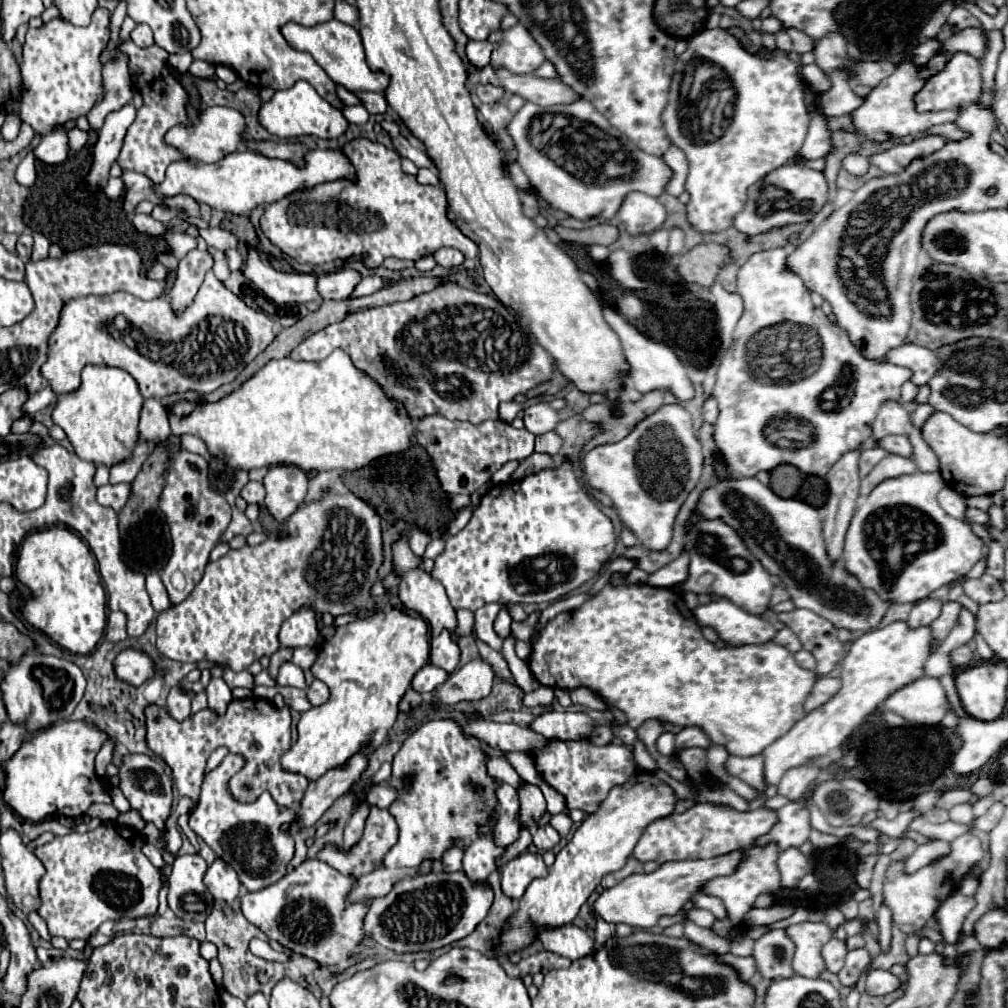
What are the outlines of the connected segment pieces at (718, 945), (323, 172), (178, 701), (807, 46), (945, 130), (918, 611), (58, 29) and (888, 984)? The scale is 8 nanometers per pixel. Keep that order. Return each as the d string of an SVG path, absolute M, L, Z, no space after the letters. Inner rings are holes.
M685 923L685 937L701 947L715 949L717 953L729 953L729 943L719 935L715 935L711 929L701 929L693 923Z
M245 149L231 153L223 157L217 163L187 163L187 161L175 161L167 169L167 177L161 185L155 185L155 191L159 197L171 197L171 195L191 195L199 203L207 203L213 209L233 213L233 215L249 215L259 205L271 205L279 201L281 197L313 189L321 183L331 183L337 179L357 181L357 171L353 169L353 163L349 157L345 157L343 151L307 151L303 155L303 167L299 167L293 161L285 159L271 159L257 151Z
M175 685L167 697L167 709L177 721L183 721L191 715L191 693L185 693L181 685Z
M787 29L789 37L793 39L793 49L795 53L807 53L807 51L813 51L813 39L805 33L801 33L799 29Z
M945 123L945 125L931 127L931 129L925 131L925 133L941 133L941 135L945 135L947 139L963 139L963 137L965 137L965 133L963 133L961 129L957 129L953 123Z
M931 597L915 603L913 609L911 609L911 615L909 615L909 621L907 621L907 623L909 623L911 627L931 625L931 623L939 617L941 605L943 605L943 603L941 603L939 599L931 599Z
M97 9L87 27L73 27L63 19L53 19L41 29L29 29L21 61L21 119L37 133L61 127L69 119L87 115L101 101L99 53L109 39L109 13Z
M873 969L867 973L865 991L869 995L887 995L887 993L893 993L897 987L899 987L899 979L895 975L891 975L889 971Z

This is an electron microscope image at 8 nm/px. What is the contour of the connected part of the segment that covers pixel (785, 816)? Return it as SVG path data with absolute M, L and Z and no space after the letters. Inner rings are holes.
M807 789L797 801L789 801L785 807L777 809L777 823L771 827L765 837L757 837L755 845L775 843L779 851L789 847L799 847L803 841L809 839L811 825L809 825L809 807L807 801L813 797L813 789Z

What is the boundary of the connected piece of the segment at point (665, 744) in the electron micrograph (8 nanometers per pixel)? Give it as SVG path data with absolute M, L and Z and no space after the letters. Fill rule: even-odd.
M665 731L659 739L657 739L657 749L661 755L673 755L673 733Z

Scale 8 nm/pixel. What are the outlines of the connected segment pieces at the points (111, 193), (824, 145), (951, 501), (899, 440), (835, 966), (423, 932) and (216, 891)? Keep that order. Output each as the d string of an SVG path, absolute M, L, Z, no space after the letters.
M117 177L117 179L109 179L107 181L107 187L103 189L105 191L105 195L109 197L109 199L119 199L121 195L123 195L123 181Z
M813 113L811 117L811 127L809 127L809 135L801 147L801 155L807 157L807 159L819 159L819 157L825 157L831 147L829 147L829 131L825 127L825 121L819 113Z
M951 487L941 489L941 493L939 493L939 503L941 503L941 507L943 507L949 515L953 515L953 517L957 517L957 519L965 519L965 497L959 495L959 493L955 493Z
M889 435L889 437L883 437L879 443L889 453L897 453L899 457L909 457L909 459L913 457L913 447L911 447L909 439L903 435Z
M833 937L833 939L823 947L823 959L825 959L827 971L839 973L839 969L843 967L845 955L847 955L847 945L845 945L845 941Z
M455 871L455 873L427 873L427 875L415 875L415 877L407 877L401 879L397 885L393 885L393 889L379 899L371 901L369 913L365 917L365 929L367 935L385 945L387 949L393 949L397 953L409 953L409 951L431 951L431 949L439 949L445 945L451 945L463 937L467 937L469 933L473 933L473 929L485 919L485 915L489 913L493 905L493 889L487 881L475 883L467 877L465 871Z
M217 857L207 873L205 873L205 885L209 889L209 893L217 899L223 901L227 907L233 905L233 901L239 897L239 889L241 889L241 881L237 877L237 871L231 865L225 865L225 861L221 861L221 857Z

